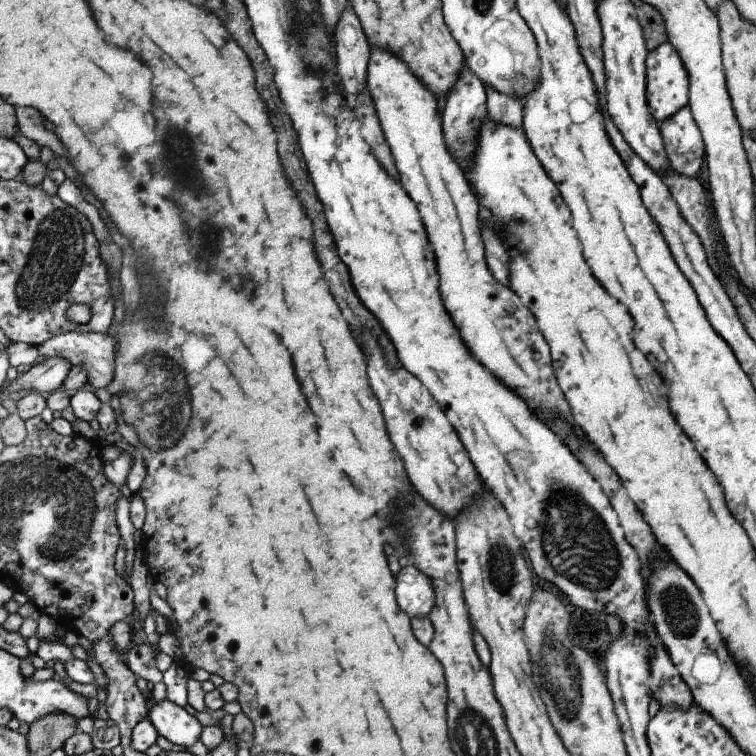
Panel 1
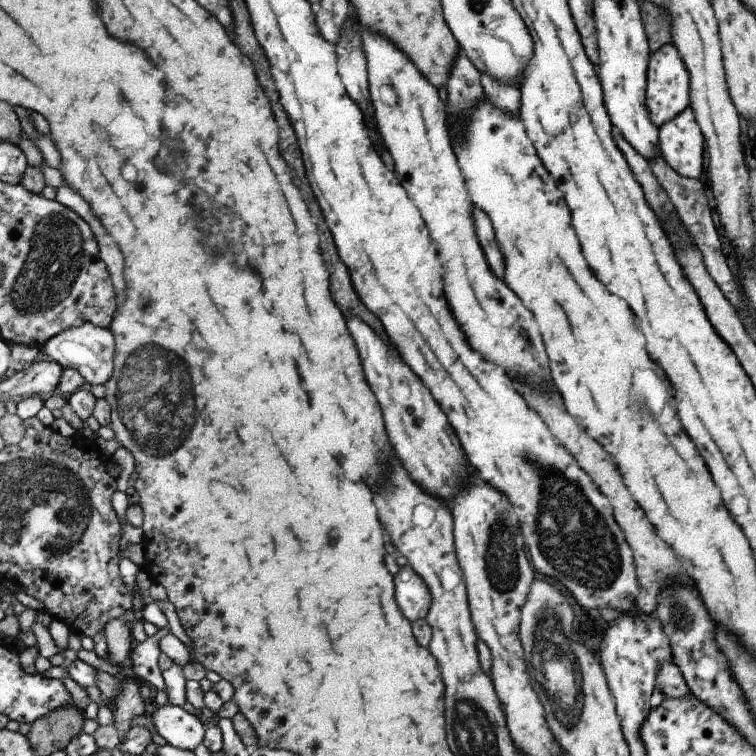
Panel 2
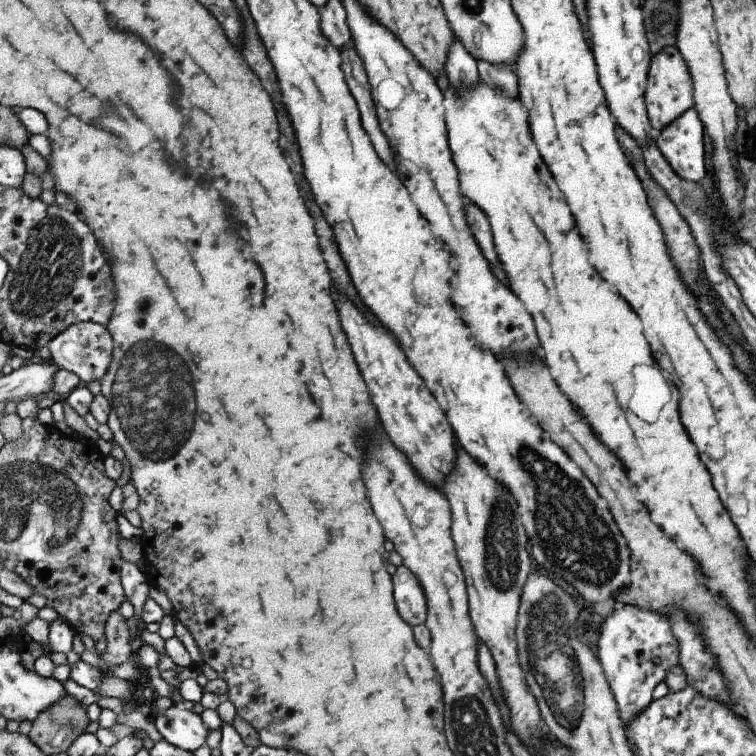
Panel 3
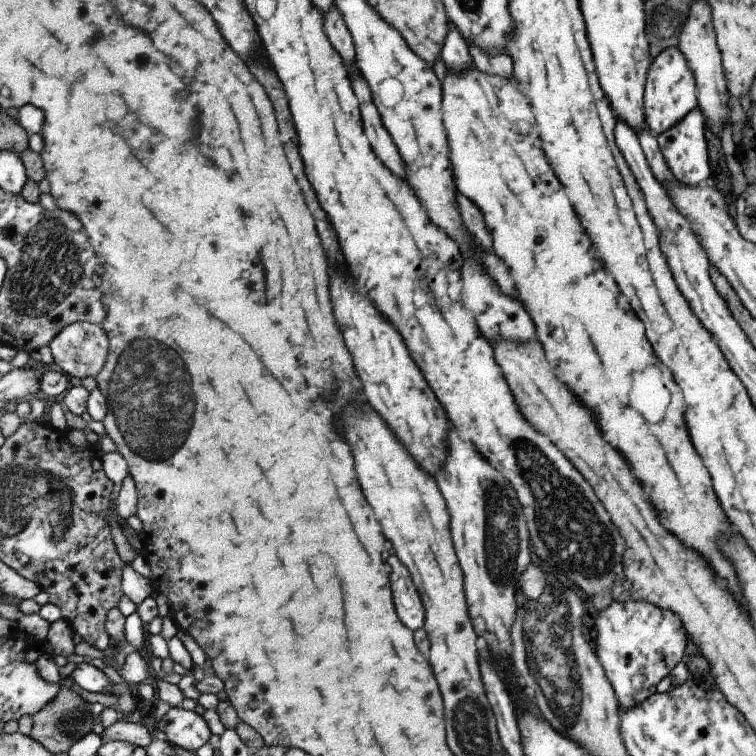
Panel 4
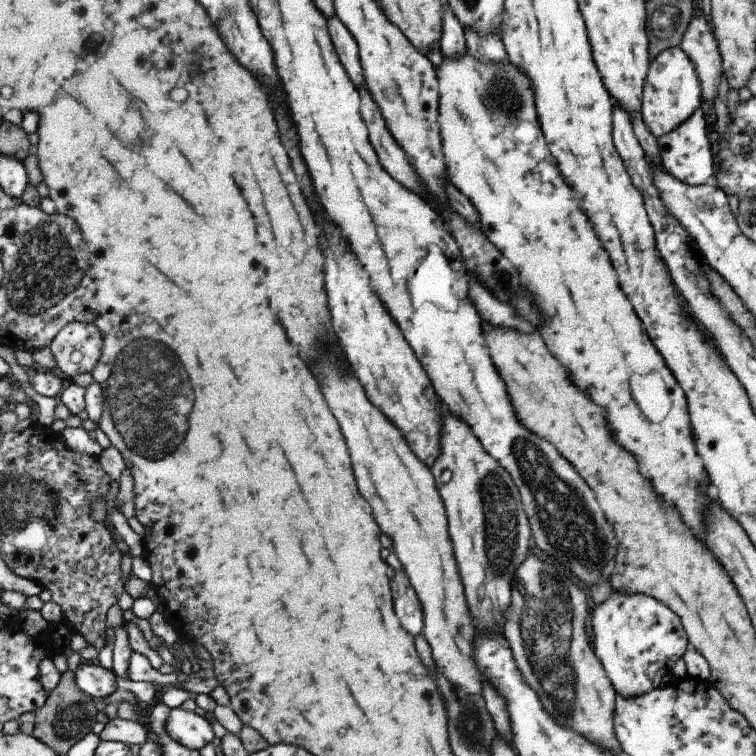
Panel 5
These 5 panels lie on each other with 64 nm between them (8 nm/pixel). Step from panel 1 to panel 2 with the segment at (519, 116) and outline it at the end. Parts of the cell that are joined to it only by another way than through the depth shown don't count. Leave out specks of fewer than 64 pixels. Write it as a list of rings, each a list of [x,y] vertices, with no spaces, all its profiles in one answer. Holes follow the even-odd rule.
[[[479,72],[479,76],[481,76],[483,92],[485,92],[487,100],[493,104],[493,108],[503,110],[509,116],[519,114],[519,98],[521,98],[519,88],[515,88],[511,84],[501,84],[483,72]]]

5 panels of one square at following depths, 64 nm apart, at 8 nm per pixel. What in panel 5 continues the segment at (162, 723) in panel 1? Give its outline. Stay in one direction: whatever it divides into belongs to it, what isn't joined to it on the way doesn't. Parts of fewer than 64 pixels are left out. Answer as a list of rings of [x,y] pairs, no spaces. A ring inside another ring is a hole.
[[[173,708],[171,712],[173,714],[167,720],[167,732],[169,732],[169,736],[173,736],[173,740],[177,740],[179,744],[183,744],[183,746],[187,746],[191,750],[203,750],[205,746],[215,742],[213,726],[211,726],[211,722],[205,716],[197,716],[195,712],[185,712],[183,708]]]

